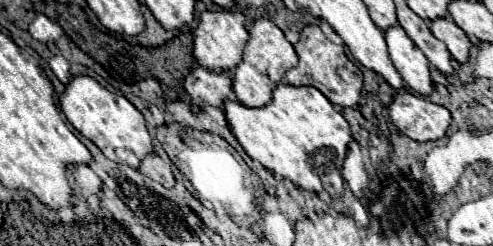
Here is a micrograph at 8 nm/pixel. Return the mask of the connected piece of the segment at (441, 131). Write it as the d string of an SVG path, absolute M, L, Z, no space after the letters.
M400 91L390 105L392 123L414 141L442 139L452 123L450 111L420 95Z

